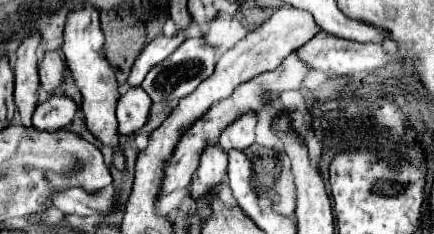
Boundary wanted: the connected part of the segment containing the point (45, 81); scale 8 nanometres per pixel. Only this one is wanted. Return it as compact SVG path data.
M48 51L44 53L44 57L38 63L38 73L40 73L40 83L42 87L52 93L64 77L64 63L60 59L60 55L56 51Z

